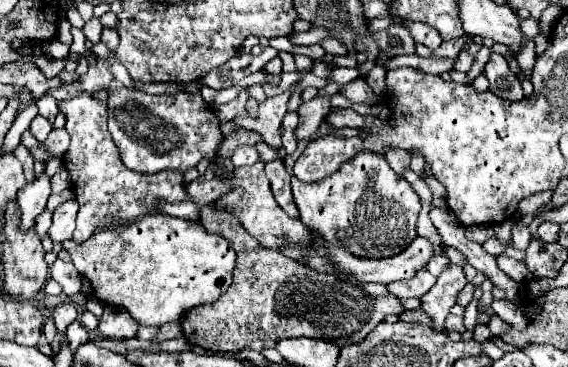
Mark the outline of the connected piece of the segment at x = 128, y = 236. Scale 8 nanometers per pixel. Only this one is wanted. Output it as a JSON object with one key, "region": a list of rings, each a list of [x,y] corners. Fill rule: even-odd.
{"region":[[[167,214],[141,216],[125,228],[97,232],[83,244],[67,240],[63,248],[67,248],[67,252],[71,254],[73,264],[81,272],[81,276],[91,282],[99,300],[105,300],[105,304],[109,306],[125,308],[133,316],[133,320],[143,326],[161,326],[167,322],[175,322],[193,306],[215,302],[221,294],[227,292],[235,268],[235,252],[229,240],[219,234],[207,234],[199,222],[187,222]]]}

